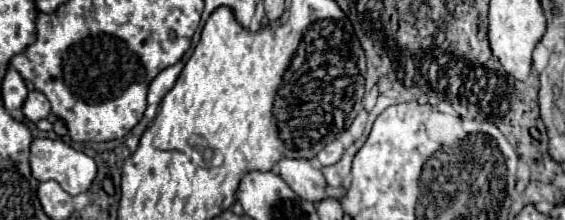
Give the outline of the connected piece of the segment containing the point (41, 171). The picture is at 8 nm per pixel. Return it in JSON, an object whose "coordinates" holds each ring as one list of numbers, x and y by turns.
{"coordinates":[[35,138,31,142,29,163,33,176,39,182,45,180,55,180,61,184,61,188,65,192,69,192,71,196,77,196,79,192,85,192,91,188,91,182,97,176,97,164,91,156,87,156,81,150,71,148,69,144,61,142,61,140,51,140,51,138]]}

